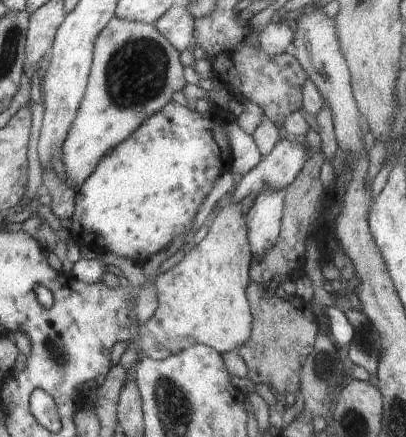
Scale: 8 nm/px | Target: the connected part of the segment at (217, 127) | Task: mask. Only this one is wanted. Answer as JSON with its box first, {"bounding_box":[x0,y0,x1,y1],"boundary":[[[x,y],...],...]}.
{"bounding_box":[76,100,233,263],"boundary":[[[171,100],[163,109],[153,114],[136,132],[104,155],[94,172],[79,185],[80,201],[76,205],[76,221],[80,225],[78,245],[86,243],[91,249],[101,249],[123,256],[134,263],[137,257],[151,257],[172,244],[179,235],[188,234],[216,179],[230,169],[232,158],[227,125],[233,113],[213,107],[208,117],[190,111]]]}

